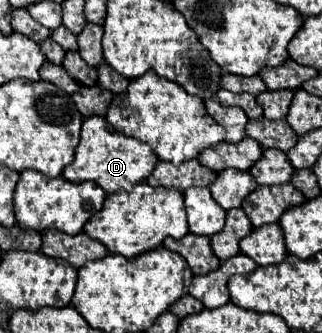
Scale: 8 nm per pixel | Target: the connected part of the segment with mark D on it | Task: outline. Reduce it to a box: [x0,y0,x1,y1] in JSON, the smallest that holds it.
[63,117,159,193]

